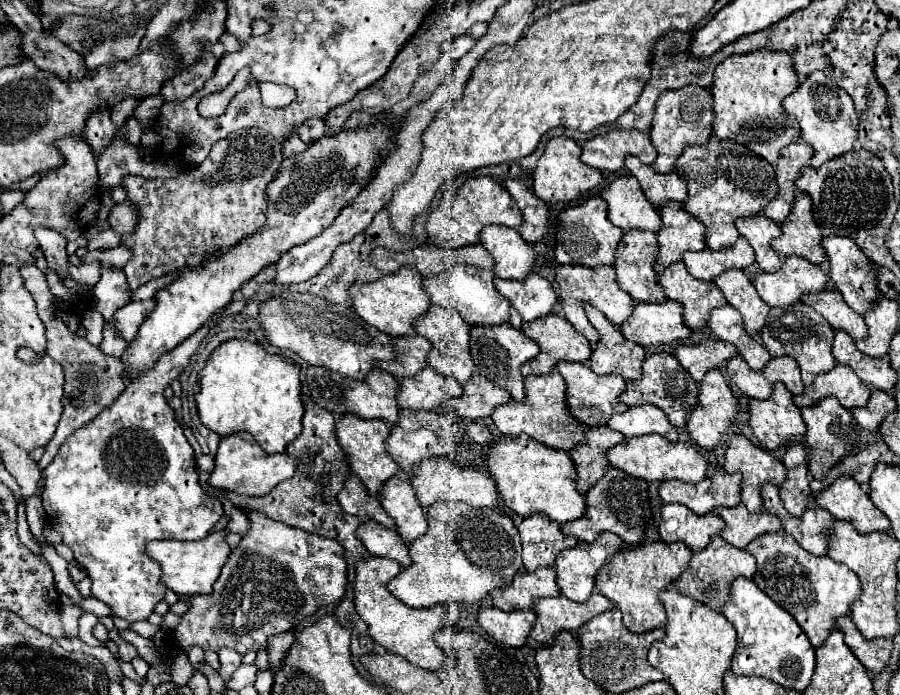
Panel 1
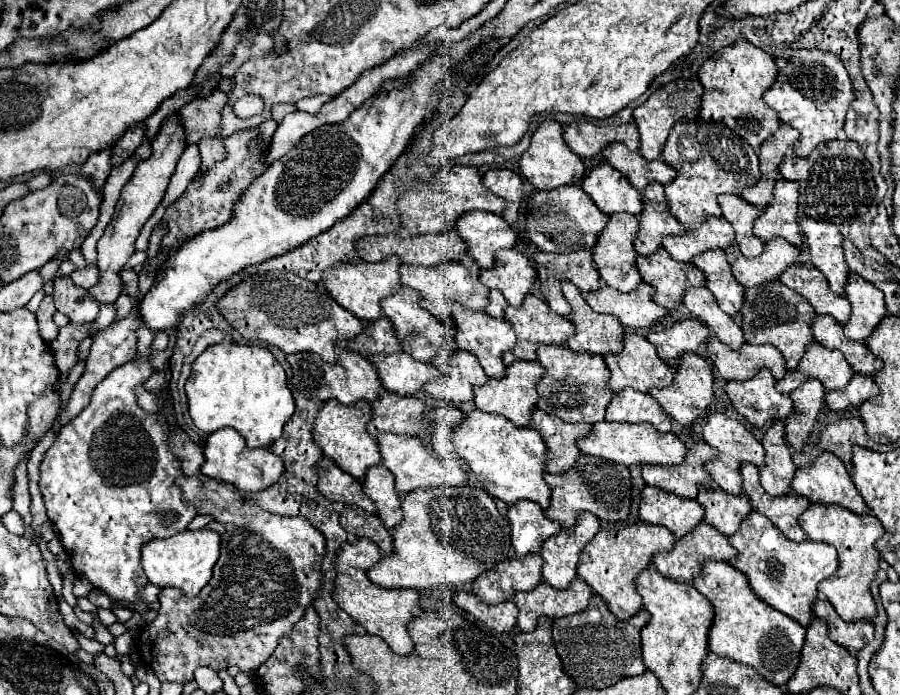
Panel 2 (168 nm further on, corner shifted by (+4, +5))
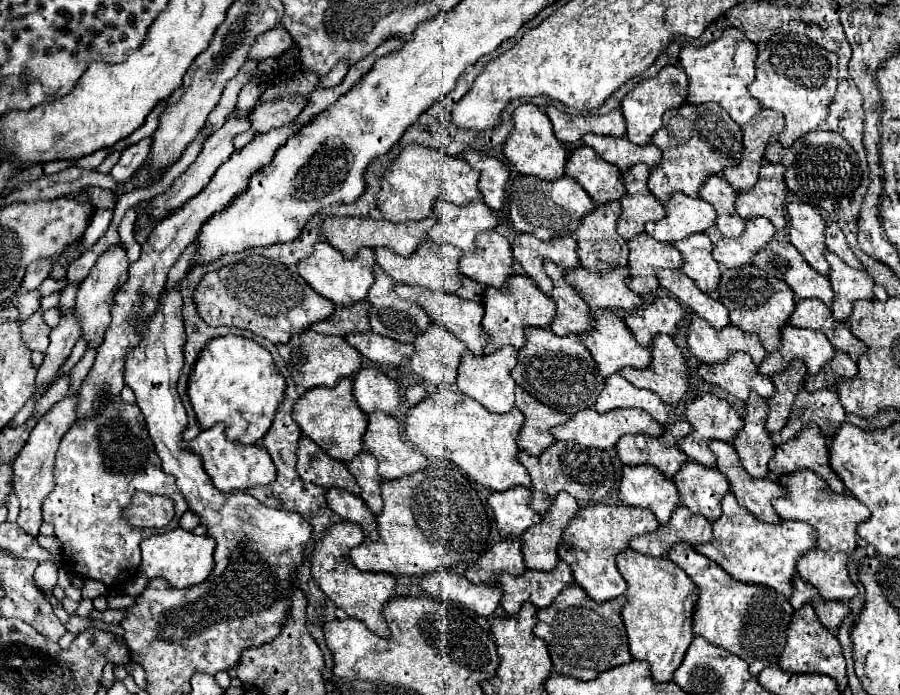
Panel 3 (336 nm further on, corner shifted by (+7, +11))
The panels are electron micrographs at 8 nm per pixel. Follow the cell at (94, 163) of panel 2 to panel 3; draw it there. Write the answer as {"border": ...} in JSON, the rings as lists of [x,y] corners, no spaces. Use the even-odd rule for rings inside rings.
{"border":[[[88,188],[86,190],[90,196],[90,202],[94,204],[94,208],[114,208],[114,194],[108,190],[100,190],[100,188]]]}

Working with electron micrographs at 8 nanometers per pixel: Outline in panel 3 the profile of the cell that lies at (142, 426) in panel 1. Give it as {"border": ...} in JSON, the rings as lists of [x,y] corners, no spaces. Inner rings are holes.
{"border":[[[118,396],[100,400],[100,410],[98,410],[96,418],[78,420],[66,432],[66,436],[62,438],[60,448],[56,452],[54,480],[56,480],[54,490],[46,496],[46,500],[42,500],[42,518],[44,518],[44,522],[54,526],[54,534],[62,542],[64,564],[78,576],[80,574],[84,576],[84,570],[76,570],[76,568],[86,568],[86,578],[104,582],[106,586],[114,586],[118,582],[126,582],[128,578],[136,576],[138,566],[140,566],[140,548],[138,548],[140,542],[158,532],[178,528],[180,516],[188,510],[188,504],[186,504],[182,492],[176,488],[176,480],[172,476],[164,474],[164,470],[160,466],[160,458],[148,436],[144,416],[142,416],[138,404],[126,404]],[[134,492],[148,492],[148,494],[158,494],[158,496],[170,498],[174,502],[174,510],[176,510],[172,522],[160,530],[158,528],[132,528],[122,518],[122,510],[132,500]]]}

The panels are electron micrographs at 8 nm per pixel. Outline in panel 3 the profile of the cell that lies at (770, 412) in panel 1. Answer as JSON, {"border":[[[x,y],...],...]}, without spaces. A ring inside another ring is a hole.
{"border":[[[734,352],[724,362],[702,364],[698,368],[698,376],[702,376],[708,384],[726,388],[732,396],[746,402],[750,390],[758,392],[762,398],[772,396],[774,384],[768,376],[756,372],[756,364],[744,352]]]}

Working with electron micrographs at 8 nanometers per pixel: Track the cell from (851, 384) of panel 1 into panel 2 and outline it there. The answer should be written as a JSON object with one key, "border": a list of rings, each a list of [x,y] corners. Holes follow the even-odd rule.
{"border":[[[813,342],[801,358],[797,370],[789,370],[787,378],[777,382],[777,390],[781,394],[791,394],[809,378],[821,380],[825,390],[843,390],[851,382],[853,374],[853,368],[839,350],[827,350],[825,346]]]}

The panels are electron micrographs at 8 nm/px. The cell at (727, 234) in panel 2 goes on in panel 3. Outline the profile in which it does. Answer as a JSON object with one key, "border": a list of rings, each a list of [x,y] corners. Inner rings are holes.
{"border":[[[676,192],[662,204],[666,210],[664,220],[644,224],[646,234],[660,242],[672,244],[676,240],[682,240],[684,236],[706,232],[710,226],[714,226],[716,212],[702,198],[690,198],[686,194]]]}

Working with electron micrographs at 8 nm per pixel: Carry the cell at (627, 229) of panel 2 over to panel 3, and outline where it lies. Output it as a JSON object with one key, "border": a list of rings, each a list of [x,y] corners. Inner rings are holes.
{"border":[[[616,200],[616,202],[606,202],[592,208],[592,212],[588,212],[580,220],[580,226],[576,228],[576,242],[578,242],[576,252],[584,268],[600,272],[600,270],[612,270],[612,268],[620,268],[628,264],[628,244],[616,232],[618,218],[620,218],[620,202]]]}

